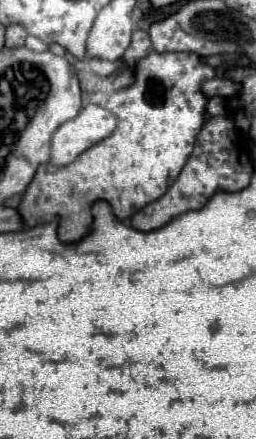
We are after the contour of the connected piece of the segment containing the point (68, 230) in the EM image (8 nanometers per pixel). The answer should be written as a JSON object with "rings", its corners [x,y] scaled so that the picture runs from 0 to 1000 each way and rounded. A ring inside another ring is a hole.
{"rings":[[[590,112],[559,134],[535,139],[520,175],[527,185],[512,198],[449,207],[410,235],[410,244],[457,271],[457,294],[418,317],[324,344],[277,376],[207,380],[184,371],[145,385],[145,399],[105,426],[74,467],[74,485],[98,499],[105,517],[199,508],[207,494],[238,494],[230,544],[254,554],[285,554],[348,531],[363,503],[355,462],[410,453],[434,462],[441,485],[473,503],[496,503],[520,485],[559,476],[574,462],[621,453],[676,421],[754,344],[770,303],[801,280],[809,221],[793,216],[785,194],[809,180],[840,175],[840,157],[785,144],[785,125],[770,121],[613,121],[605,112]]]}

